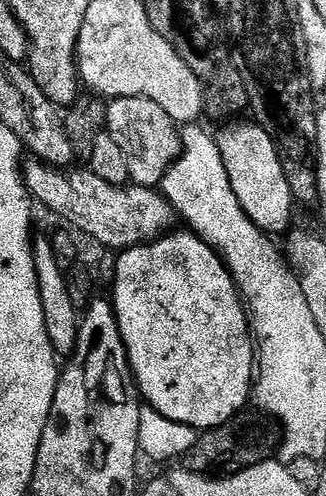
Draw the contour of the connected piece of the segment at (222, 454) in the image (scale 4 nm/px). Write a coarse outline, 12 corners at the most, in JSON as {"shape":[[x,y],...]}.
{"shape":[[244,412],[200,432],[182,468],[234,475],[272,460],[281,426]]}

